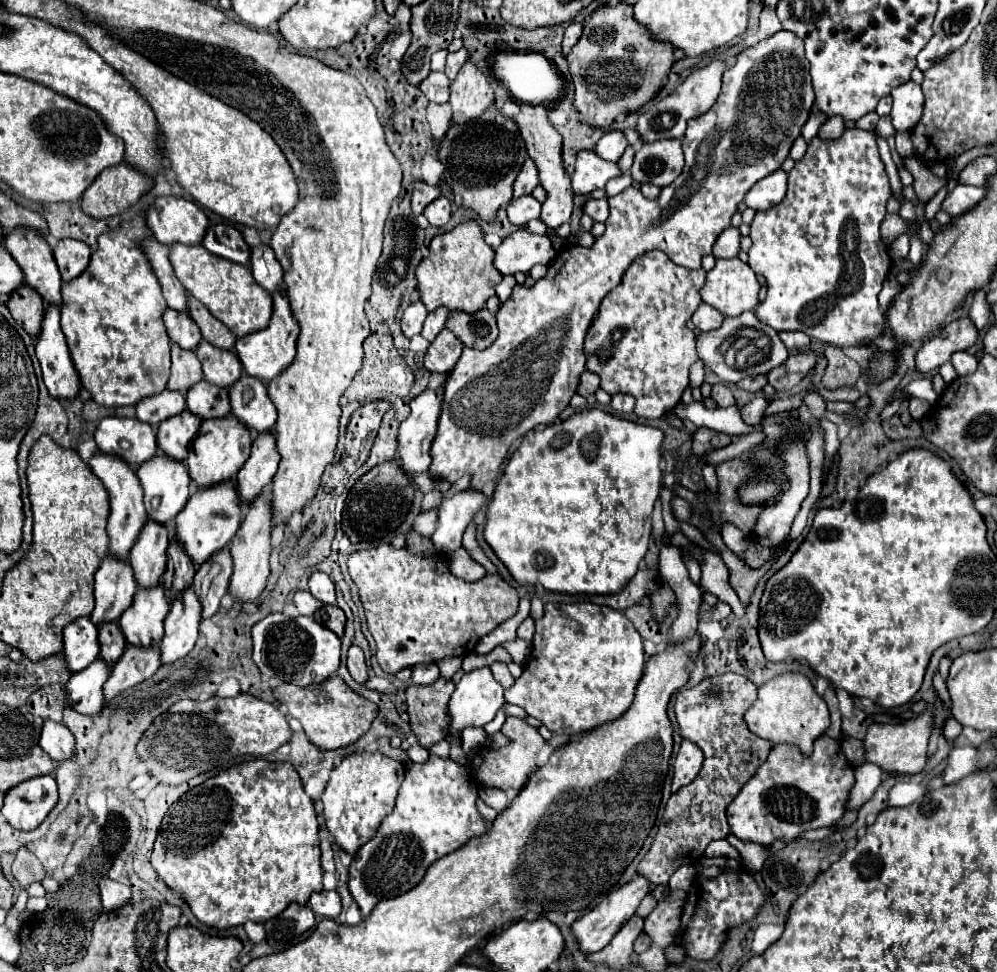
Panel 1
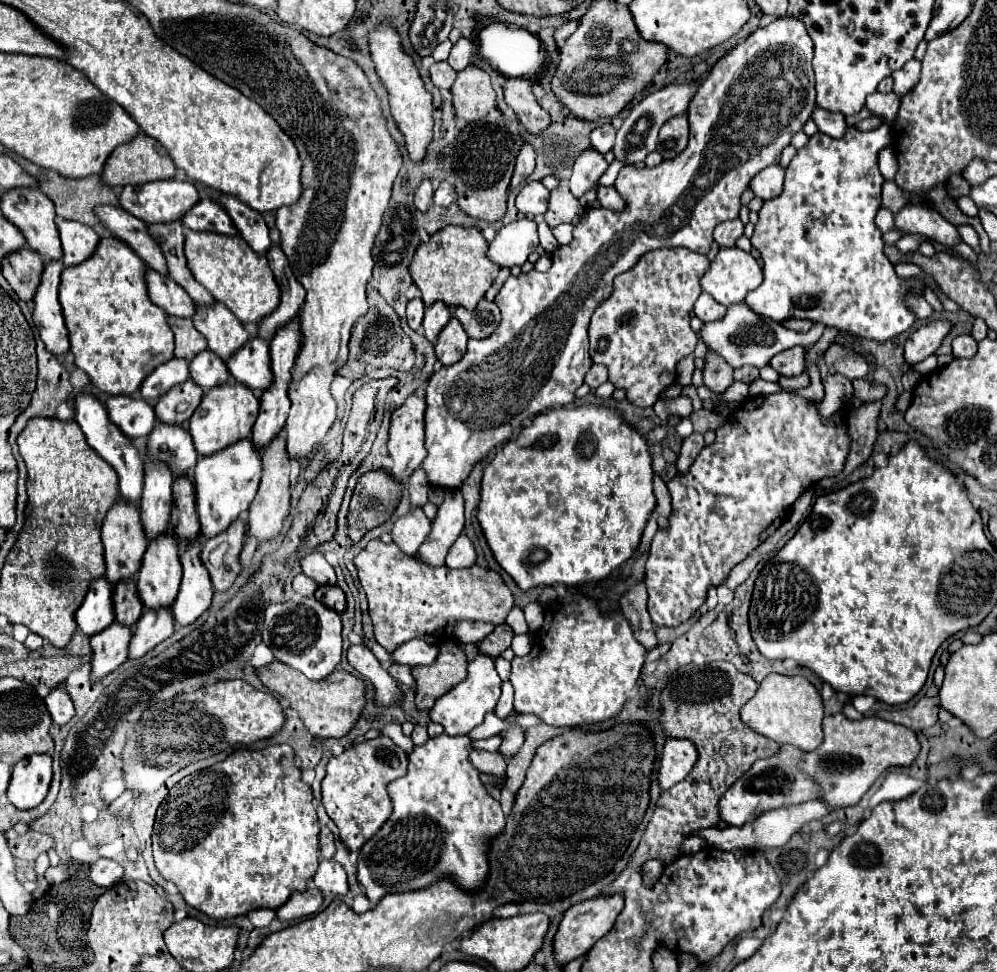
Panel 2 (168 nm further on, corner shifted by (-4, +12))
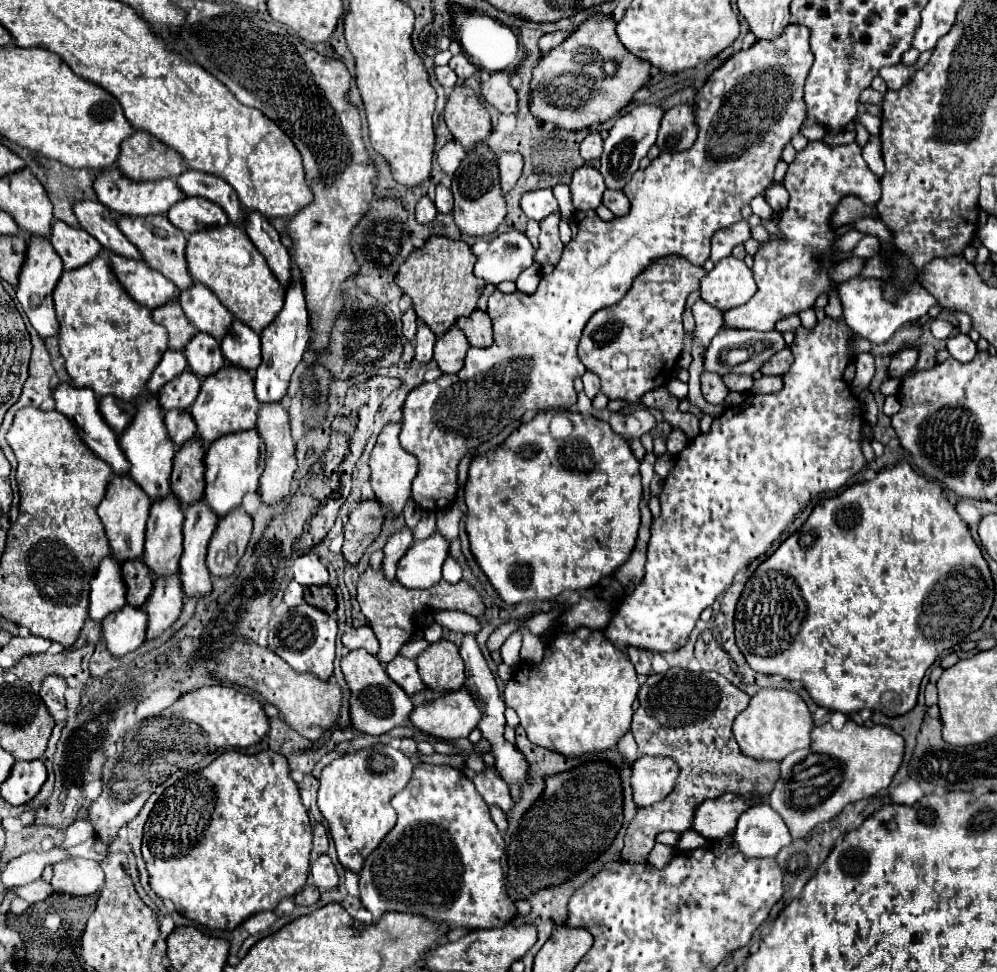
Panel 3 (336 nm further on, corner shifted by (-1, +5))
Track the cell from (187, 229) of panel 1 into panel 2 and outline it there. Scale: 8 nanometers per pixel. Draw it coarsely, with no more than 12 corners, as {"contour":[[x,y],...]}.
{"contour":[[193,183],[127,185],[125,211],[145,223],[181,221],[197,205]]}

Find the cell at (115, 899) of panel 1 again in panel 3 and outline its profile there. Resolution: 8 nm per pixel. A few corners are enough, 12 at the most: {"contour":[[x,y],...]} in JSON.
{"contour":[[100,862],[53,866],[56,893],[90,896],[104,886]]}

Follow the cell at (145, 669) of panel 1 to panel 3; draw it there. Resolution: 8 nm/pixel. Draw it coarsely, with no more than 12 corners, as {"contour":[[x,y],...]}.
{"contour":[[180,576],[154,580],[146,602],[154,638],[176,622],[184,604]]}

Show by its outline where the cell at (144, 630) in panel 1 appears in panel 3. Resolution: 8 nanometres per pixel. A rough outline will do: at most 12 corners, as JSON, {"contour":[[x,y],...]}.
{"contour":[[152,502],[142,560],[154,576],[178,572],[182,504]]}

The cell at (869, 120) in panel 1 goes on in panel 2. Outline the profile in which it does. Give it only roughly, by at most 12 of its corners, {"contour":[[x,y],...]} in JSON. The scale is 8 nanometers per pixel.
{"contour":[[895,93],[867,97],[867,109],[893,125],[899,111]]}

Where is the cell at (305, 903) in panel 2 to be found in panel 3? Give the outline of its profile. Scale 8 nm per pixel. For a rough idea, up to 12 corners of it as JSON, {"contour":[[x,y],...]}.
{"contour":[[314,886],[294,896],[296,904],[312,906],[318,902],[320,892]]}

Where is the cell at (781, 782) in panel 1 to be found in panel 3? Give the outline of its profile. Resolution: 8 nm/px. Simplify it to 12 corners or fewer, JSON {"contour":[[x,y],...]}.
{"contour":[[736,794],[704,800],[692,828],[718,840],[736,828],[738,816],[760,800]]}

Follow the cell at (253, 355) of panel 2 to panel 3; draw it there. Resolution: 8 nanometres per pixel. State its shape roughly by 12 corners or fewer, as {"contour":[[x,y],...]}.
{"contour":[[234,320],[222,354],[230,364],[254,370],[260,336]]}

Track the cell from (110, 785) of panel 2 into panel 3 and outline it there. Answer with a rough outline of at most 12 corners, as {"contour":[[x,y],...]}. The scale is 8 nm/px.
{"contour":[[74,820],[64,832],[66,850],[94,836],[92,824]]}

